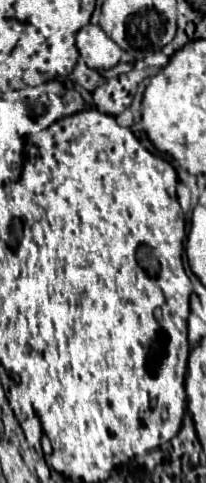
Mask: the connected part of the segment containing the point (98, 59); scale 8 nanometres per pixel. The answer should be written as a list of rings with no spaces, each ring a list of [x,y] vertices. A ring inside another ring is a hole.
[[[90,22],[76,32],[76,46],[84,64],[94,70],[116,66],[122,56],[118,44],[114,44],[114,40],[110,40],[110,36],[106,36],[100,26]]]

